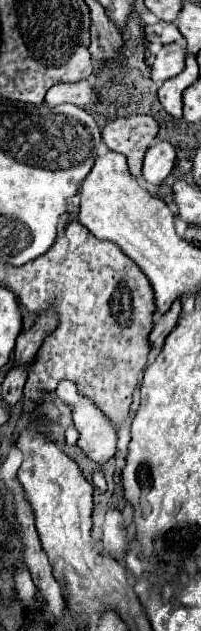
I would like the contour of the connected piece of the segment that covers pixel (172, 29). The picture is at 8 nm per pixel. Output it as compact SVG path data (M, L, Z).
M159 21L157 25L147 25L145 29L145 39L147 41L159 41L159 43L177 43L183 39L183 35L179 33L175 23L163 23Z

